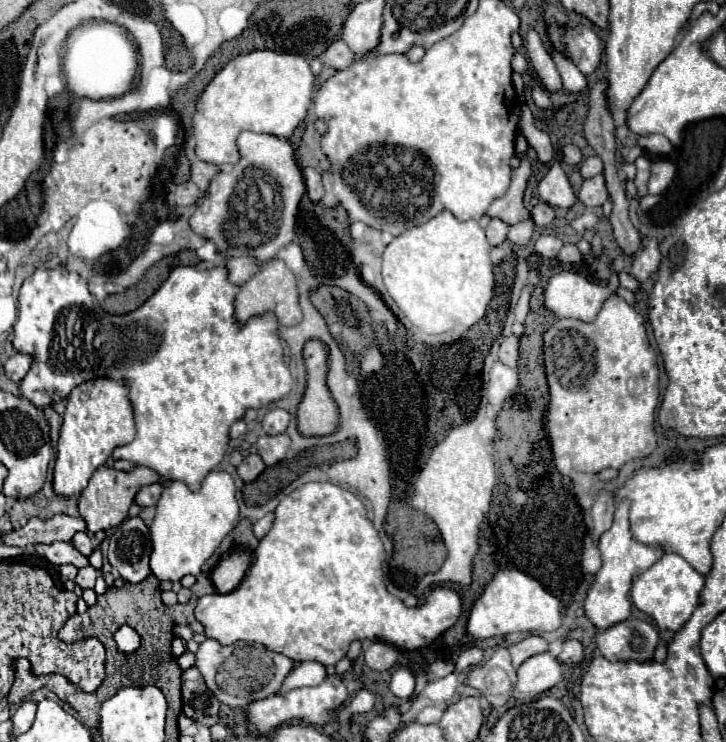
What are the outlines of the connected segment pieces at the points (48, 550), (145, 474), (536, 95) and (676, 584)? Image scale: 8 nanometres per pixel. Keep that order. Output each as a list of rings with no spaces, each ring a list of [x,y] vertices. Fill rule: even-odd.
[[[54,541],[54,543],[36,543],[34,545],[34,551],[50,561],[52,565],[60,567],[64,563],[72,563],[76,567],[82,567],[82,565],[88,565],[88,557],[82,557],[74,547],[72,543],[64,543],[64,541]]]
[[[98,467],[78,501],[78,509],[80,509],[82,519],[88,525],[88,533],[98,533],[102,529],[116,527],[118,523],[122,523],[128,517],[128,509],[134,501],[134,495],[138,493],[138,489],[142,485],[152,485],[158,481],[160,481],[160,475],[148,467],[134,467],[130,473],[116,471],[112,467]]]
[[[536,87],[536,89],[532,91],[532,99],[534,99],[534,103],[536,103],[542,111],[552,109],[552,105],[550,105],[550,97],[548,97],[548,93],[546,93],[542,87]]]
[[[664,553],[660,561],[656,561],[650,569],[646,569],[640,577],[636,577],[630,595],[636,609],[650,615],[660,629],[676,633],[686,625],[694,609],[700,605],[702,589],[704,577],[698,571],[694,571],[678,553]]]

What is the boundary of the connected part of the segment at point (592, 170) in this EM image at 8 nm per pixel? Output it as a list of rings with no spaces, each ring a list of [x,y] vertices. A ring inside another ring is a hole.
[[[588,157],[580,165],[580,173],[582,173],[584,179],[594,177],[594,175],[600,175],[602,171],[604,171],[604,165],[602,165],[602,159],[600,157]]]

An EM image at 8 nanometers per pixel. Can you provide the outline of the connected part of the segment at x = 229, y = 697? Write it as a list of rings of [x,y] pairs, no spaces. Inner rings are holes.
[[[206,639],[200,643],[196,653],[196,667],[220,703],[228,707],[246,707],[252,701],[260,701],[278,693],[284,679],[294,669],[294,661],[262,645],[248,645],[240,649],[238,645],[220,645],[216,639]]]

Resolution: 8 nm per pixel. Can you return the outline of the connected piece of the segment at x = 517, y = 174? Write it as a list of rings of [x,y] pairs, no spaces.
[[[520,153],[518,159],[520,159],[520,165],[518,165],[518,169],[512,171],[512,183],[510,183],[508,191],[502,197],[498,197],[488,209],[490,217],[498,217],[508,225],[520,223],[522,219],[528,217],[522,197],[524,197],[528,179],[532,175],[532,163],[528,161],[526,153]]]

